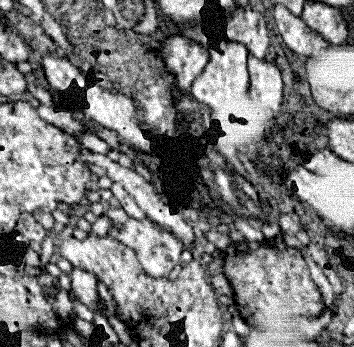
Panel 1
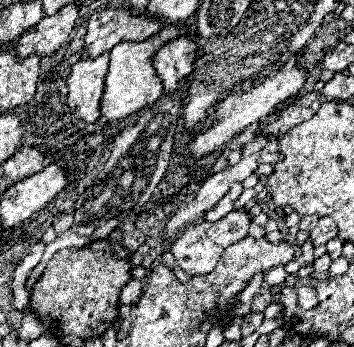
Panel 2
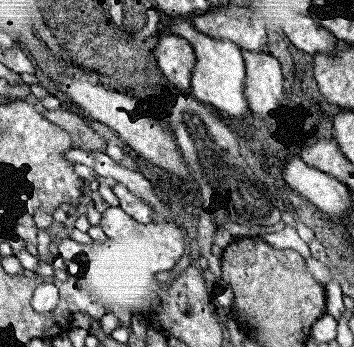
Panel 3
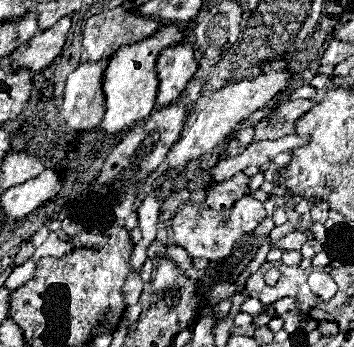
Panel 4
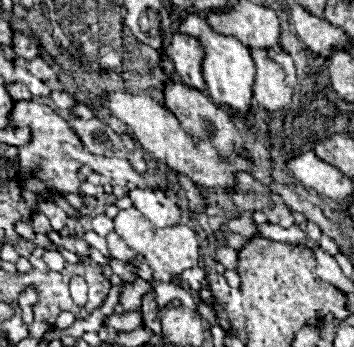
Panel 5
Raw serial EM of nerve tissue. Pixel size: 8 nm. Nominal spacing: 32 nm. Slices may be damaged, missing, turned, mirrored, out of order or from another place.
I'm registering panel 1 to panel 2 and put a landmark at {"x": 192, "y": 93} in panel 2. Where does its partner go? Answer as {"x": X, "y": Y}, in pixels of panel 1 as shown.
{"x": 164, "y": 92}

